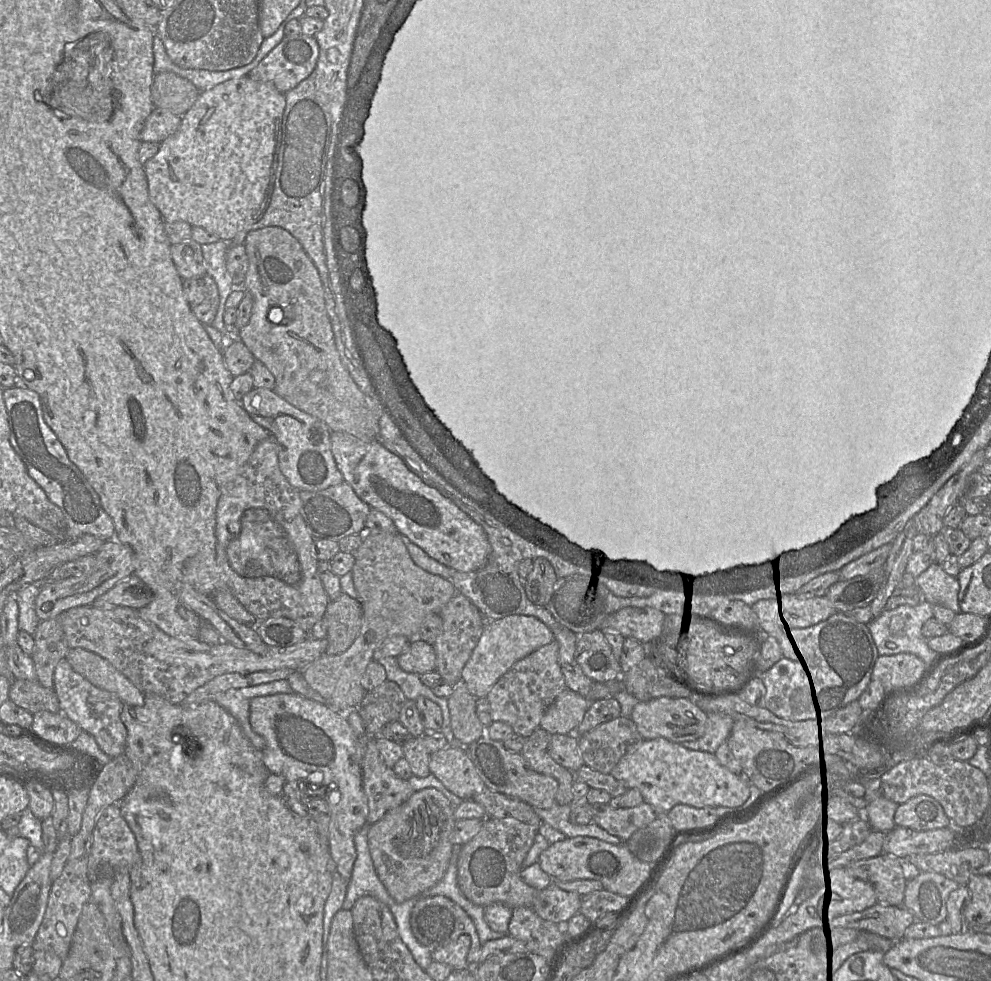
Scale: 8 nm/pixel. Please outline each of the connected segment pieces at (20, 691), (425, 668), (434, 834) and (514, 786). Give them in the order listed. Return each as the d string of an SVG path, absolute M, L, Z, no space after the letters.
M15 679L10 685L9 699L32 715L39 711L61 713L54 689L45 688L38 681Z
M412 639L410 646L397 657L402 670L423 674L436 669L436 653L433 645L420 639Z
M424 788L370 825L368 846L375 871L397 903L423 893L444 876L454 847L450 839L456 823L454 810L440 791Z
M483 736L467 747L467 753L474 763L487 789L517 798L533 808L549 809L556 804L558 790L556 779L532 770L521 753L507 750L503 742Z

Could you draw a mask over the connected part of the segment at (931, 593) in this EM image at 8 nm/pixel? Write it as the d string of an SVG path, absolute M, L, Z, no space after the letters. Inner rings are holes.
M931 564L916 578L916 583L923 591L927 602L949 608L956 614L962 612L958 604L958 579L947 574L941 564Z

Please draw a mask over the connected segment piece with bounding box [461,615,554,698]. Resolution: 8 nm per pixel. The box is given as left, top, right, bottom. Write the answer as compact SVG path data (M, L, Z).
M512 615L485 623L482 635L462 670L462 682L476 698L486 698L493 685L519 660L553 641L551 629L532 616Z

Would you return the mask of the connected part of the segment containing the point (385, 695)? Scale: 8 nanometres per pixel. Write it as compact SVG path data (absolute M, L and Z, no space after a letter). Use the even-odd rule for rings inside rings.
M386 680L374 689L365 691L357 710L366 732L375 737L386 724L397 720L405 699L403 691L393 681Z

